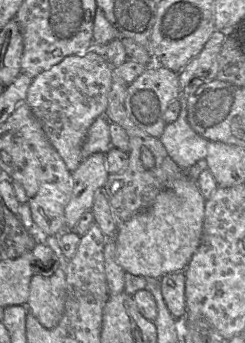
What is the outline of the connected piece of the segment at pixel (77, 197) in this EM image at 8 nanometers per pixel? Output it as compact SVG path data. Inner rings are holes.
M100 152L83 159L72 172L73 189L64 210L66 230L73 230L81 215L91 210L94 194L107 177L106 154Z

